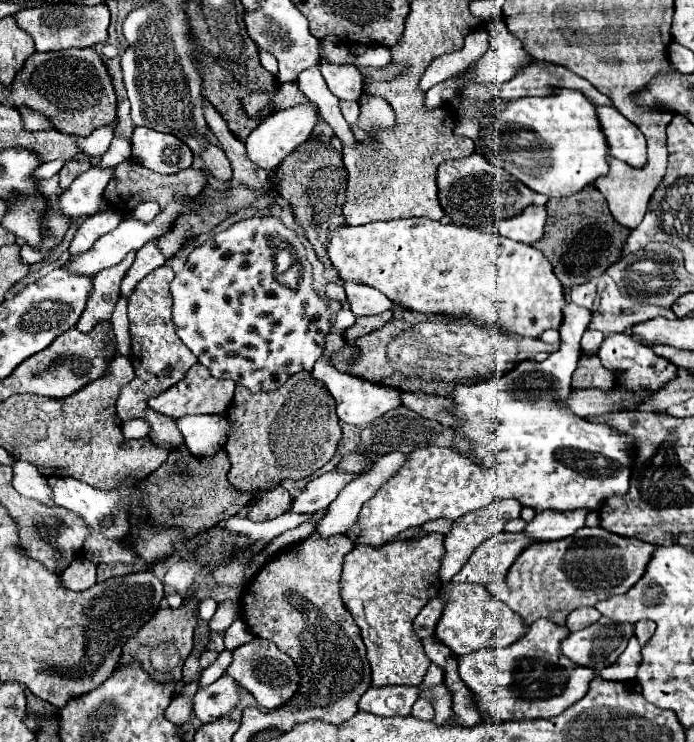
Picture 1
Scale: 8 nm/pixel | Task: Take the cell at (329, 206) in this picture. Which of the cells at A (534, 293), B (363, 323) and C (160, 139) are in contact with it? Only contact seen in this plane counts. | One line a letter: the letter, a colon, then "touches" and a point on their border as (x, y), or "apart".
A: touches (329, 242)
B: apart
C: apart

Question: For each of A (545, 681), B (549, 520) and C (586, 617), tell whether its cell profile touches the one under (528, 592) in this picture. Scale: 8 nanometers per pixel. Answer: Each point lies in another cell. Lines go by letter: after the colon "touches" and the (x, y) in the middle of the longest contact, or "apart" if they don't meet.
A: touches (550, 620)
B: touches (561, 538)
C: touches (576, 609)

